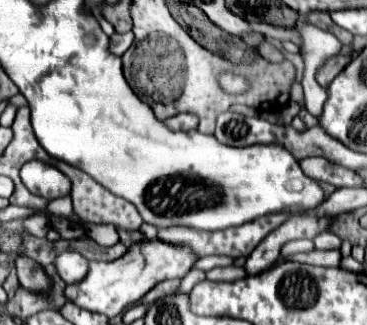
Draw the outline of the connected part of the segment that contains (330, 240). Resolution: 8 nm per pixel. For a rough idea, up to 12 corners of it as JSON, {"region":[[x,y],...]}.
{"region":[[329,231],[313,239],[315,249],[339,249],[341,239]]}

